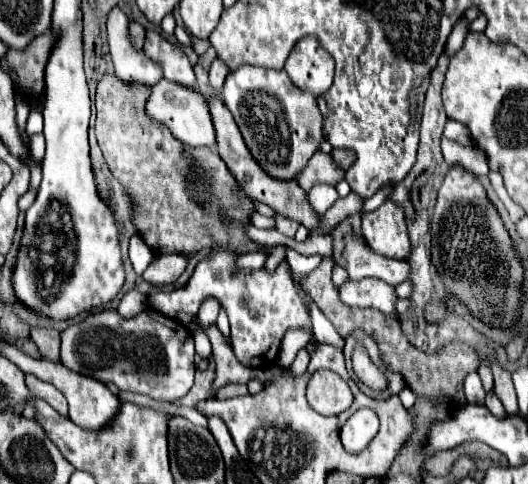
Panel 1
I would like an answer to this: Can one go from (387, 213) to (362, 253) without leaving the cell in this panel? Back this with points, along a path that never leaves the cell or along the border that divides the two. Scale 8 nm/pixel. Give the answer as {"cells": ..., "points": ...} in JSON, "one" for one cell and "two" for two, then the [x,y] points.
{"cells":"two","points":[[361,214],[362,234],[366,239],[367,245],[370,245],[373,251],[376,251],[379,255],[405,260]]}

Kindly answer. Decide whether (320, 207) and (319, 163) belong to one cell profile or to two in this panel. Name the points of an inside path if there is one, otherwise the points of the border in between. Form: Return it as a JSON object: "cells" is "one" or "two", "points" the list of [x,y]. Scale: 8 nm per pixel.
{"cells":"two","points":[[306,192],[309,189],[311,189],[311,187],[317,185],[317,183],[325,182],[329,185],[335,186]]}

